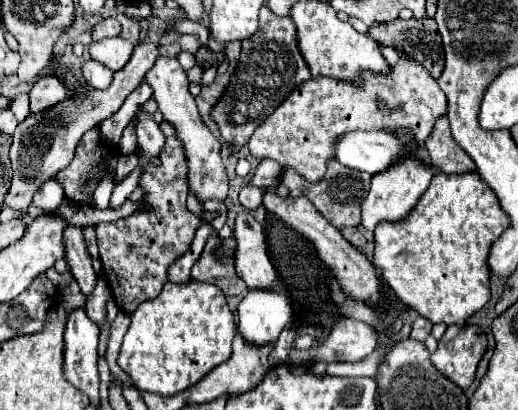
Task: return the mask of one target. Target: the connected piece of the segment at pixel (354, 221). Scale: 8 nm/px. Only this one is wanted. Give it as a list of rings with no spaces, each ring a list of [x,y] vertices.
[[[335,159],[327,161],[327,173],[321,181],[311,183],[305,177],[301,177],[295,169],[285,169],[279,177],[279,183],[283,187],[289,189],[289,197],[307,197],[315,209],[339,231],[343,231],[345,227],[359,227],[361,225],[361,203],[365,201],[367,193],[369,193],[369,181],[371,175],[357,171],[357,169],[349,169],[343,167],[341,163],[337,163]]]

